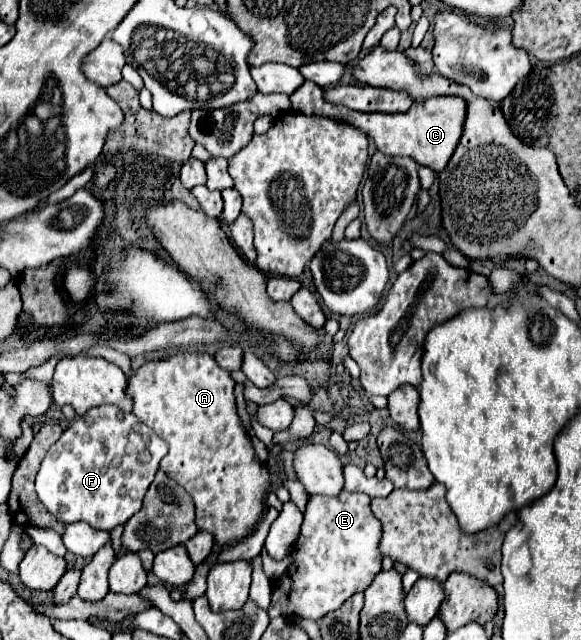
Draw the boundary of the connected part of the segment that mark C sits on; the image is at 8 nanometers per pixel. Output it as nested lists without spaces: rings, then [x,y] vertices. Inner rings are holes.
[[[305,81],[291,95],[291,103],[295,111],[307,115],[315,111],[317,115],[349,121],[351,125],[363,129],[375,143],[375,147],[385,155],[405,155],[415,159],[419,165],[427,165],[435,171],[445,169],[445,165],[449,163],[463,133],[465,119],[465,101],[461,97],[429,97],[421,103],[413,103],[407,113],[357,113],[353,109],[345,109],[343,105],[333,105],[325,101],[323,89],[319,85],[313,85],[313,81]]]

